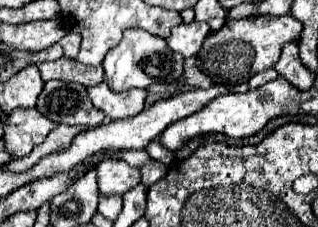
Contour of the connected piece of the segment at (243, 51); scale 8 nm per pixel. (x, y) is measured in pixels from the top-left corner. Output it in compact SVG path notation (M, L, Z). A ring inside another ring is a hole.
M254 16L244 20L230 20L218 32L210 34L198 52L198 68L208 74L216 76L220 84L240 84L248 82L254 74L268 70L278 62L280 50L286 42L298 42L298 34L302 32L302 22L294 16Z

